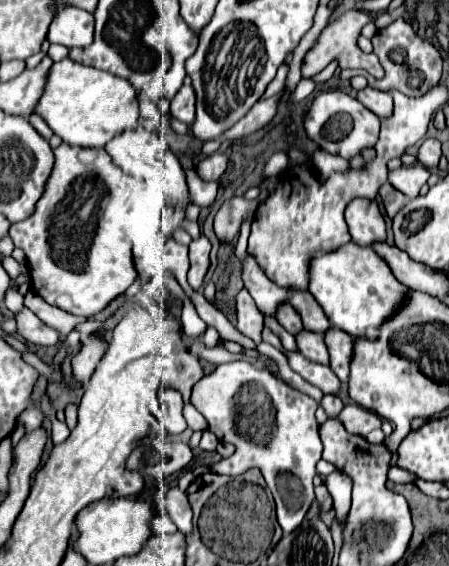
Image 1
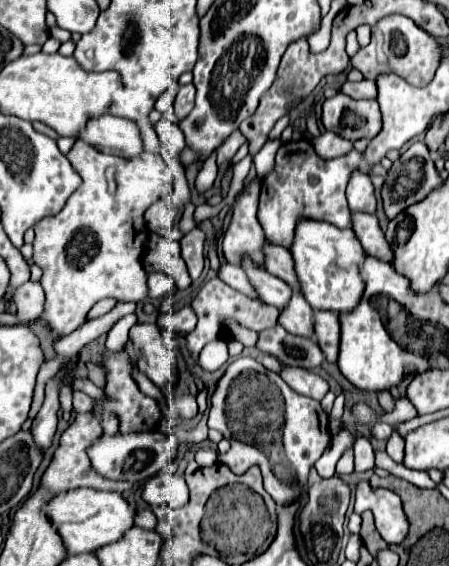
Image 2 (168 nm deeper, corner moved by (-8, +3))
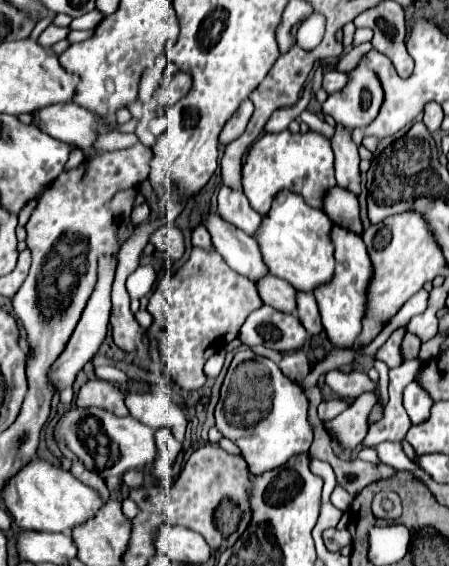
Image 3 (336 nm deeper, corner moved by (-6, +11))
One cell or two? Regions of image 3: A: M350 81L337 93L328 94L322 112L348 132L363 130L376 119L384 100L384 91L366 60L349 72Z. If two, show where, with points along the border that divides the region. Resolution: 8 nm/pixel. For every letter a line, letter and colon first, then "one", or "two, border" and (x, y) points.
A: one

